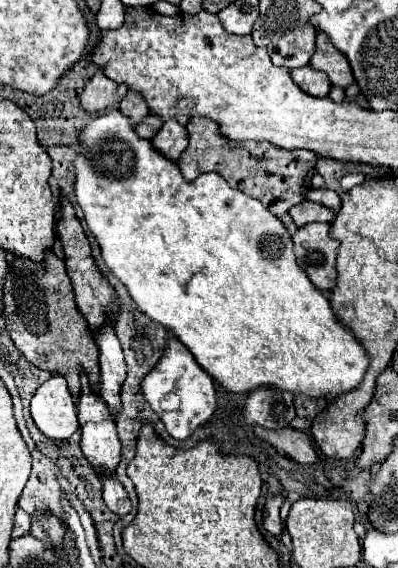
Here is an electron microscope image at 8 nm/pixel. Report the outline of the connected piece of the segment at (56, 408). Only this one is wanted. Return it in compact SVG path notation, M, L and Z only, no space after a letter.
M61 375L45 381L31 399L31 417L37 429L51 439L69 439L79 431L77 407Z

